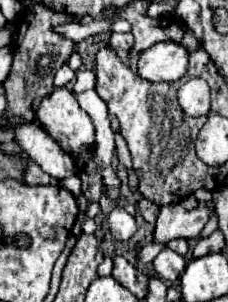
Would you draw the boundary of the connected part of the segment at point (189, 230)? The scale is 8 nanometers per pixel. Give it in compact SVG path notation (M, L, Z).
M180 204L162 206L152 242L168 244L174 238L198 238L208 218L210 210L206 206L198 206L194 210L184 210Z

